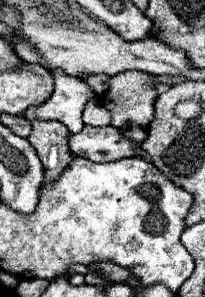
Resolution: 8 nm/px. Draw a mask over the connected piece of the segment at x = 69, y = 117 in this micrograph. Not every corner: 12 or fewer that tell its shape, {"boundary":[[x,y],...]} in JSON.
{"boundary":[[48,69],[54,93],[26,121],[56,119],[70,133],[82,131],[84,103],[94,91],[78,77]]}

